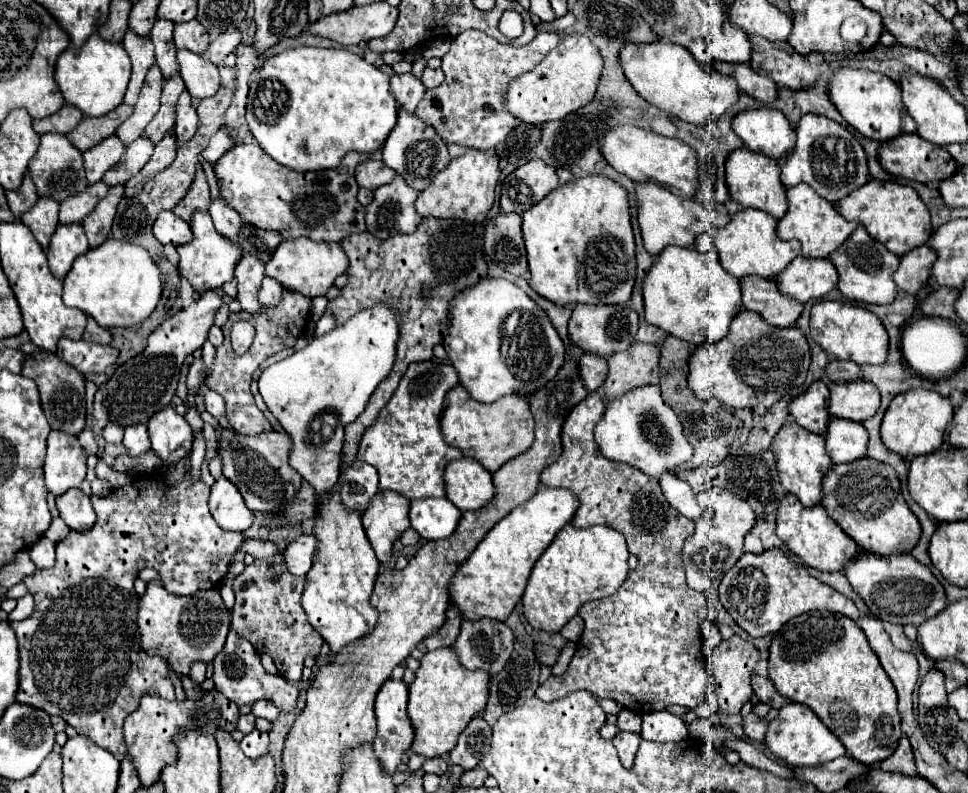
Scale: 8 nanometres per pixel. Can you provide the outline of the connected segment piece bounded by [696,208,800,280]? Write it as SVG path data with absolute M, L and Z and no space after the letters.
M744 208L732 216L732 220L724 228L710 228L710 232L704 232L696 240L696 248L700 252L706 252L706 244L712 242L718 250L722 268L730 272L736 278L742 276L762 276L762 278L776 278L798 254L800 254L800 244L798 240L780 240L776 230L778 230L778 220L772 218L770 214L754 208Z

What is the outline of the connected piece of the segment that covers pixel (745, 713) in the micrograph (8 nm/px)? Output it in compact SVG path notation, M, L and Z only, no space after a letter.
M748 702L744 708L742 708L742 718L744 718L744 732L746 732L746 736L750 738L750 740L754 740L754 742L758 742L758 744L762 744L764 742L764 738L766 738L766 722L762 720L762 718L758 718L756 714L752 714L750 712L750 708L752 708L752 704Z

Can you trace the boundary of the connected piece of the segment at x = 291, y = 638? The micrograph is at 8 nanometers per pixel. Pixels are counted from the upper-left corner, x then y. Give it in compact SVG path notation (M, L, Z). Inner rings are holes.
M284 554L254 560L234 580L236 604L232 610L232 630L250 640L260 654L270 654L278 674L290 682L300 682L304 658L318 656L324 644L322 636L312 628L300 604L304 584L304 576L294 576L288 572Z

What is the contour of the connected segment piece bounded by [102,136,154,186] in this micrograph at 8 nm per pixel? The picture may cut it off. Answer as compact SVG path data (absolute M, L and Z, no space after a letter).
M140 136L138 140L134 140L130 146L126 146L126 152L124 156L120 158L120 162L110 168L106 174L104 174L104 182L108 186L116 186L116 184L124 184L126 180L130 180L136 172L142 170L142 166L150 160L152 156L152 150L154 150L154 144L146 138L146 136Z

